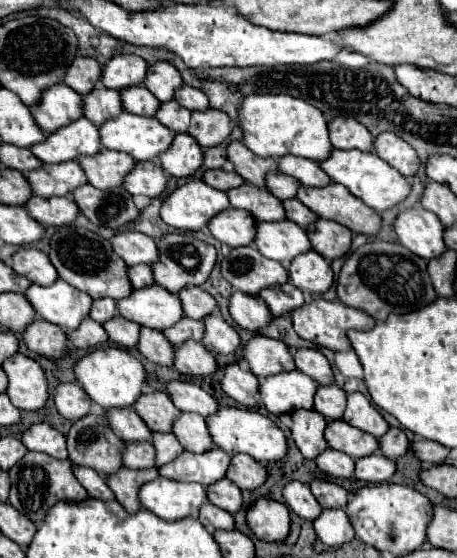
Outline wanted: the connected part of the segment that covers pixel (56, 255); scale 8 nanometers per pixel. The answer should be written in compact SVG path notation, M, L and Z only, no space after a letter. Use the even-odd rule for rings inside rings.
M62 226L50 236L50 260L58 270L58 276L66 280L70 286L90 294L92 298L126 298L132 292L126 264L122 258L112 250L110 242L96 232L76 226Z

